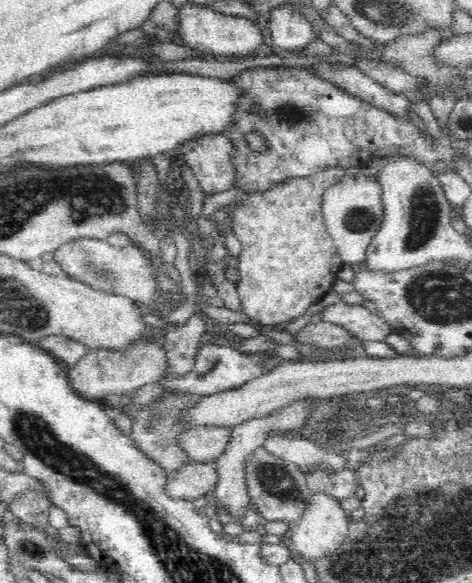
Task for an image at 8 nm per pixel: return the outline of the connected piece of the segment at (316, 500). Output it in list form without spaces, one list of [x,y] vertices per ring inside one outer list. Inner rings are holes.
[[[313,494],[306,503],[304,515],[292,527],[292,541],[297,552],[308,562],[334,555],[348,535],[349,519],[340,502],[326,494]]]

